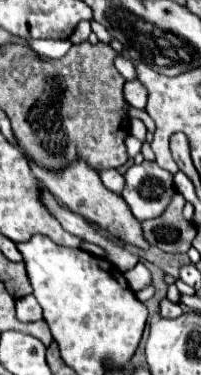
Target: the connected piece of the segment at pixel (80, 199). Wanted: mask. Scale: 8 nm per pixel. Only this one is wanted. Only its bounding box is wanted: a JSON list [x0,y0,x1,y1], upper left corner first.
[31,160,151,250]

